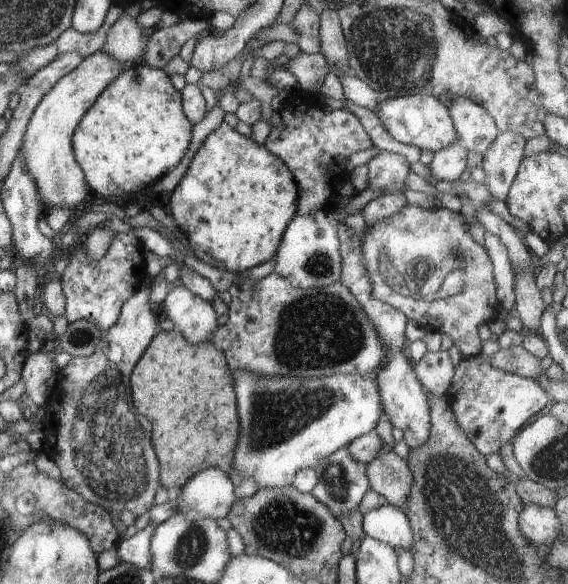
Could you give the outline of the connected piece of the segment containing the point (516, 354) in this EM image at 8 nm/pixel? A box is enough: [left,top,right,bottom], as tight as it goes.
[487,345,543,379]

